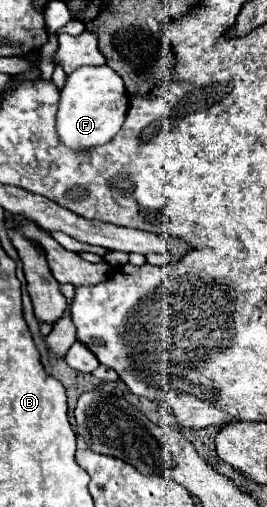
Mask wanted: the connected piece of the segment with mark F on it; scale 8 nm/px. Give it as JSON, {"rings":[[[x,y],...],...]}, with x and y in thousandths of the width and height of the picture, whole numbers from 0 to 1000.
{"rings":[[[296,132],[258,152],[228,176],[228,199],[213,219],[213,266],[221,278],[273,298],[326,298],[408,282],[453,254],[483,215],[483,187],[468,179],[461,156],[408,136],[378,132]]]}

